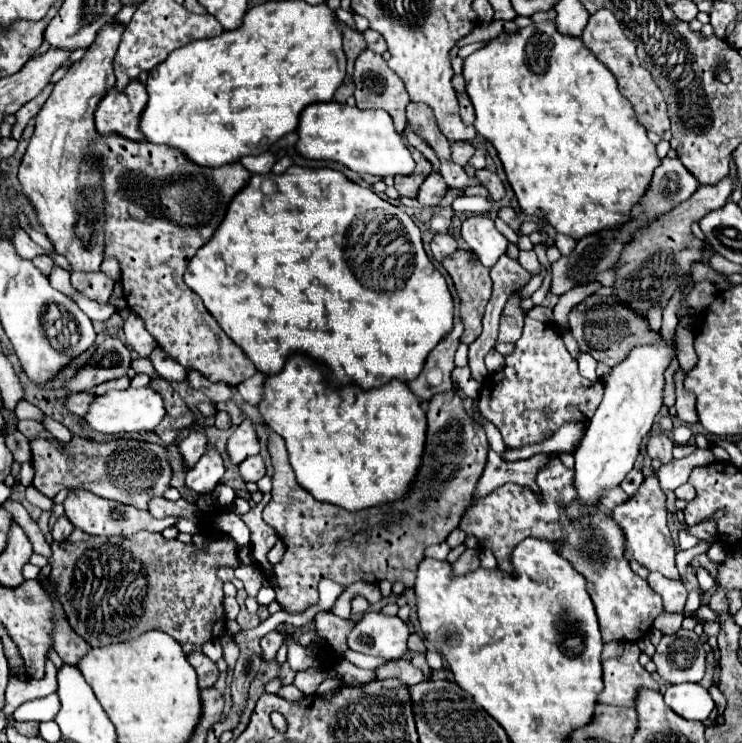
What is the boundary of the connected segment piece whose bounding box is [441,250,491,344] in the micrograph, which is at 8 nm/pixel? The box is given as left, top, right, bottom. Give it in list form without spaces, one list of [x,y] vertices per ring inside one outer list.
[[[457,250],[441,264],[449,272],[461,300],[459,314],[461,322],[465,324],[461,338],[465,344],[471,344],[481,334],[481,316],[487,300],[491,298],[489,270],[479,260],[475,264],[469,262],[469,254],[465,250]]]

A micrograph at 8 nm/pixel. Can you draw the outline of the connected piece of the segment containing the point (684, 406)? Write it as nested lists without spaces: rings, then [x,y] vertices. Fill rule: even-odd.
[[[677,370],[675,372],[675,394],[677,394],[675,408],[677,408],[679,420],[683,420],[687,424],[695,424],[697,422],[695,396],[683,388],[683,370]]]

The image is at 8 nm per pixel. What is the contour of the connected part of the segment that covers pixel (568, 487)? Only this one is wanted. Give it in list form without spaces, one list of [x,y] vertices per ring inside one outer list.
[[[555,458],[537,474],[537,484],[541,488],[539,496],[523,486],[499,486],[499,490],[493,490],[487,494],[487,498],[479,498],[475,506],[465,510],[459,528],[467,534],[473,534],[481,548],[493,550],[497,564],[507,572],[511,572],[509,554],[525,536],[559,540],[561,554],[587,578],[587,592],[593,598],[599,616],[603,642],[635,642],[645,638],[653,620],[663,612],[661,596],[631,570],[629,560],[625,558],[623,532],[609,518],[609,514],[597,510],[587,518],[579,518],[575,522],[567,520],[563,504],[569,504],[577,496],[573,488],[573,476],[573,470],[565,468],[561,460]]]

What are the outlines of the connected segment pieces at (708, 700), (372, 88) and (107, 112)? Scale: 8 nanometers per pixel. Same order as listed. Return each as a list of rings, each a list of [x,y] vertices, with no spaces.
[[[673,684],[665,690],[665,704],[687,720],[707,720],[715,702],[701,684]]]
[[[369,48],[363,50],[359,54],[359,58],[355,60],[355,72],[353,72],[353,82],[355,82],[355,100],[357,100],[357,108],[383,108],[391,114],[395,128],[399,130],[399,134],[403,134],[405,128],[405,106],[409,104],[409,94],[403,86],[403,80],[387,66],[387,62],[381,58],[381,54],[371,52]]]
[[[141,80],[129,82],[123,90],[107,90],[95,110],[99,134],[119,134],[129,140],[143,140],[139,132],[139,114],[145,108],[147,92]]]

